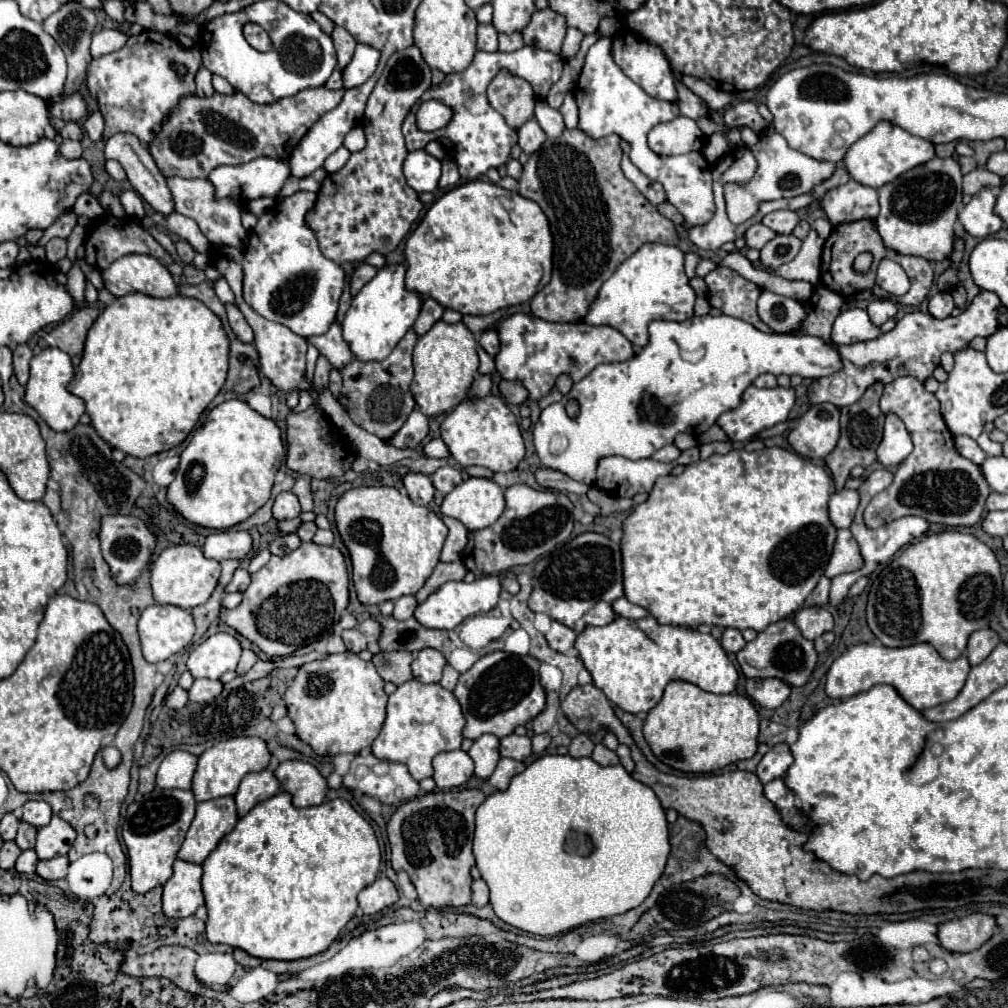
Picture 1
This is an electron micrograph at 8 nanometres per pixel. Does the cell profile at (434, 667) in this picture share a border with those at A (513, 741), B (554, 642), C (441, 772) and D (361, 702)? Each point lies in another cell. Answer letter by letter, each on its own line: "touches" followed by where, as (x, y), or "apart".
A: apart
B: apart
C: apart
D: apart

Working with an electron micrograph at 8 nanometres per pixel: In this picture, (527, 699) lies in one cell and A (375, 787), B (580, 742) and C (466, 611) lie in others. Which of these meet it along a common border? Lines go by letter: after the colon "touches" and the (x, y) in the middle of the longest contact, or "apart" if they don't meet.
A: apart
B: apart
C: apart

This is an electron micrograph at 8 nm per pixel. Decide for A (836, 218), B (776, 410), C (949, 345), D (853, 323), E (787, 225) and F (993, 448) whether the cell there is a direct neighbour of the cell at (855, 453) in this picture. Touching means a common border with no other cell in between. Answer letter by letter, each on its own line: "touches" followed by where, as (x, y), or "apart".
A: apart
B: apart
C: touches (862, 393)
D: apart
E: apart
F: apart

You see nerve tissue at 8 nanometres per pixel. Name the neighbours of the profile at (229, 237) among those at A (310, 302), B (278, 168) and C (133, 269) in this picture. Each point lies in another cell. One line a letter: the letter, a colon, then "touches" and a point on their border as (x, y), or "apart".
A: touches (247, 240)
B: touches (223, 197)
C: apart

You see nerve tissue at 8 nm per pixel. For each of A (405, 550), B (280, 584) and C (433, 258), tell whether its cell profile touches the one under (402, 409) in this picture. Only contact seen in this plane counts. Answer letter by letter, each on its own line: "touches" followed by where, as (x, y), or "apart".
A: apart
B: apart
C: apart

